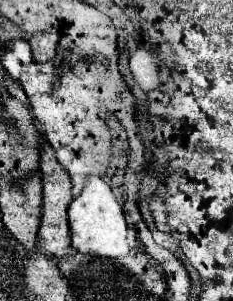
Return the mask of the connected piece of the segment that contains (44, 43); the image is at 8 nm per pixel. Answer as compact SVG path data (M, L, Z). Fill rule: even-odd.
M34 35L30 37L30 47L32 47L32 55L34 55L34 61L50 61L54 59L56 55L56 37L52 35Z

